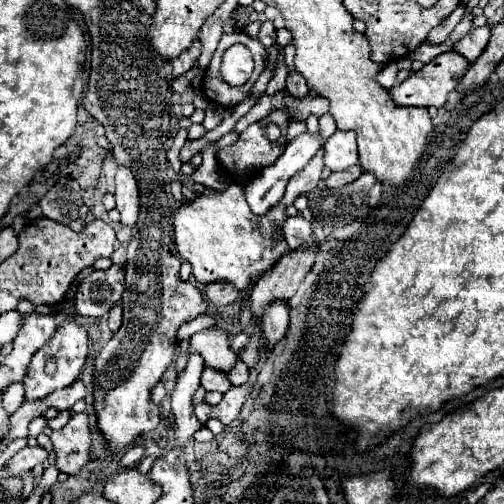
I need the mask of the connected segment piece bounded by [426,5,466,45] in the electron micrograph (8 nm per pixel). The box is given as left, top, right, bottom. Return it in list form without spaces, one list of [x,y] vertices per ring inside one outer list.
[[[458,5],[456,7],[456,11],[444,21],[444,23],[440,23],[438,27],[434,27],[430,33],[428,33],[428,43],[432,43],[432,45],[436,45],[436,43],[442,43],[448,35],[450,35],[450,31],[460,23],[460,19],[464,17],[464,13],[466,13],[466,5]]]

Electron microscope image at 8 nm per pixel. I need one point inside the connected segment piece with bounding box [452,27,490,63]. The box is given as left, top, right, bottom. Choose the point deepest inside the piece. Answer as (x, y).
(471, 46)

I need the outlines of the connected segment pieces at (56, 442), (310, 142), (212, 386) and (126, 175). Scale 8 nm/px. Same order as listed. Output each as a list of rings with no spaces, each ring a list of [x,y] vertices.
[[[86,413],[74,415],[66,427],[52,431],[52,449],[56,453],[56,467],[62,473],[74,475],[88,463],[90,431]]]
[[[302,133],[284,149],[274,165],[262,169],[244,189],[252,213],[266,215],[266,211],[276,207],[276,203],[280,203],[280,199],[284,197],[288,179],[298,173],[316,155],[318,149],[320,135]]]
[[[212,368],[208,369],[208,373],[203,373],[200,379],[200,385],[206,391],[218,391],[222,394],[226,393],[230,387],[231,383],[224,373],[215,371]]]
[[[118,167],[116,171],[116,209],[120,211],[124,225],[136,225],[138,209],[140,209],[140,195],[136,187],[136,177],[128,167]]]

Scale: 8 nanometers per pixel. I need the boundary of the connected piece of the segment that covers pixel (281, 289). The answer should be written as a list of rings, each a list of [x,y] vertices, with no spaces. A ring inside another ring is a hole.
[[[312,243],[312,247],[306,247],[304,251],[290,251],[284,259],[280,259],[280,263],[276,263],[276,267],[272,267],[272,271],[266,271],[252,295],[250,295],[250,309],[256,317],[256,321],[262,317],[264,309],[274,301],[274,299],[290,299],[298,285],[304,281],[306,273],[312,269],[314,259],[318,253],[318,245]]]

